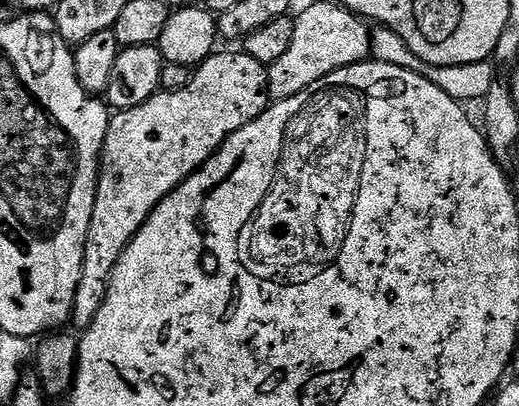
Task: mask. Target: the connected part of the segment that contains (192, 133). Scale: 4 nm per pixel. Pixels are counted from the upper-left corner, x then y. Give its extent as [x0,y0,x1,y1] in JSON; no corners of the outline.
[71,51,269,331]

